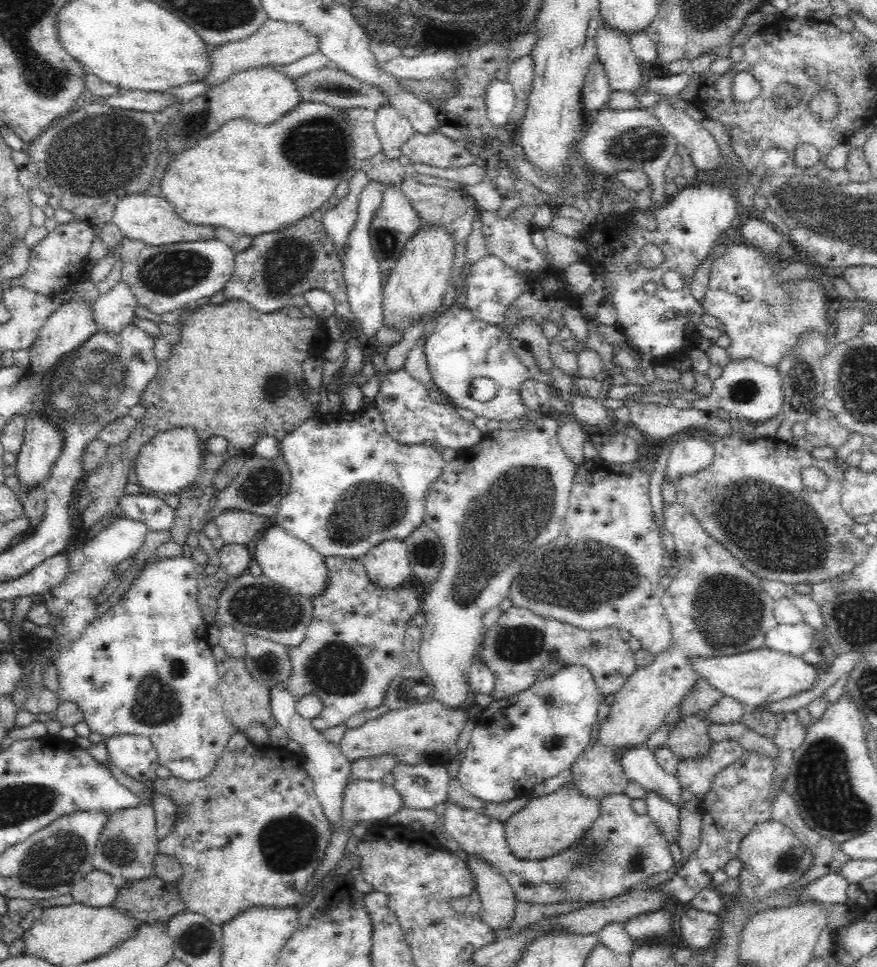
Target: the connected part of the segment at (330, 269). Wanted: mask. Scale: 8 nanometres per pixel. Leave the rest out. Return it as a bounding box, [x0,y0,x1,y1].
[224,214,366,416]

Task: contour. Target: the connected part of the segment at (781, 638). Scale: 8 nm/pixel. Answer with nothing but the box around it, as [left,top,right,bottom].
[765,622,816,657]

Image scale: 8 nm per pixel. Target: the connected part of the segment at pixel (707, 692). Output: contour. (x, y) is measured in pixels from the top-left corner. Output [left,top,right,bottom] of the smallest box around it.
[668,678,723,734]

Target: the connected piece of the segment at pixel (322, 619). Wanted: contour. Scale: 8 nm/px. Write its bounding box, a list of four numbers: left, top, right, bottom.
[286,556,422,730]

